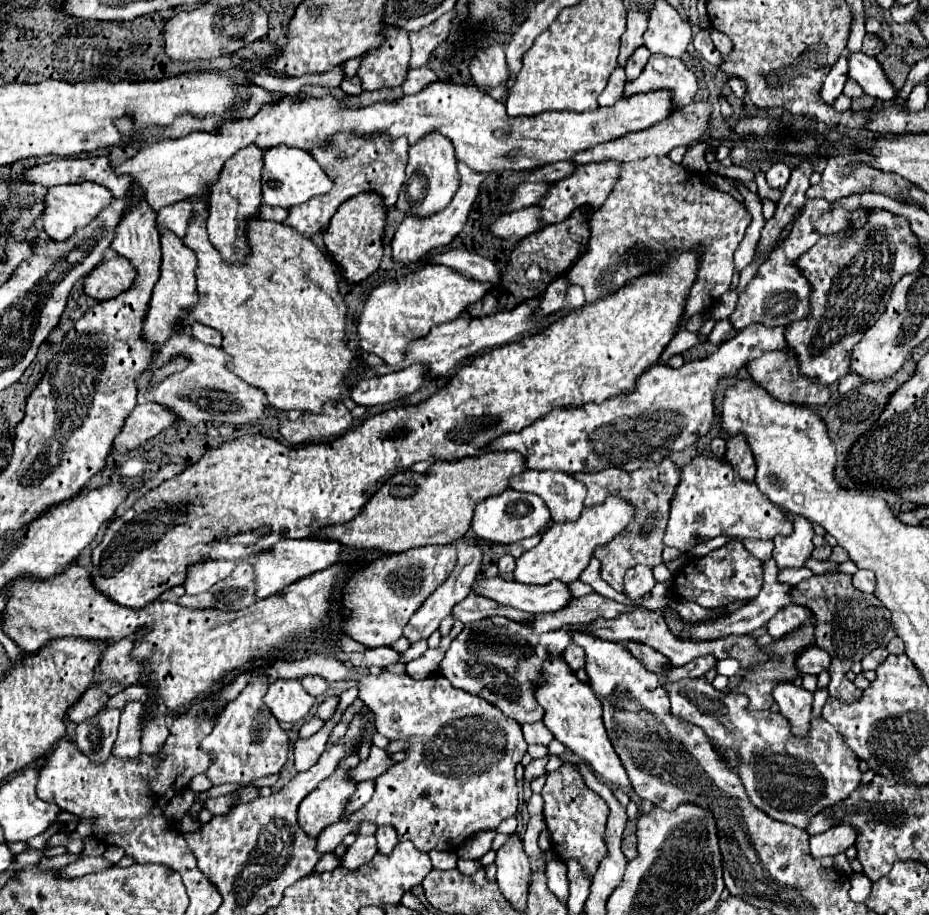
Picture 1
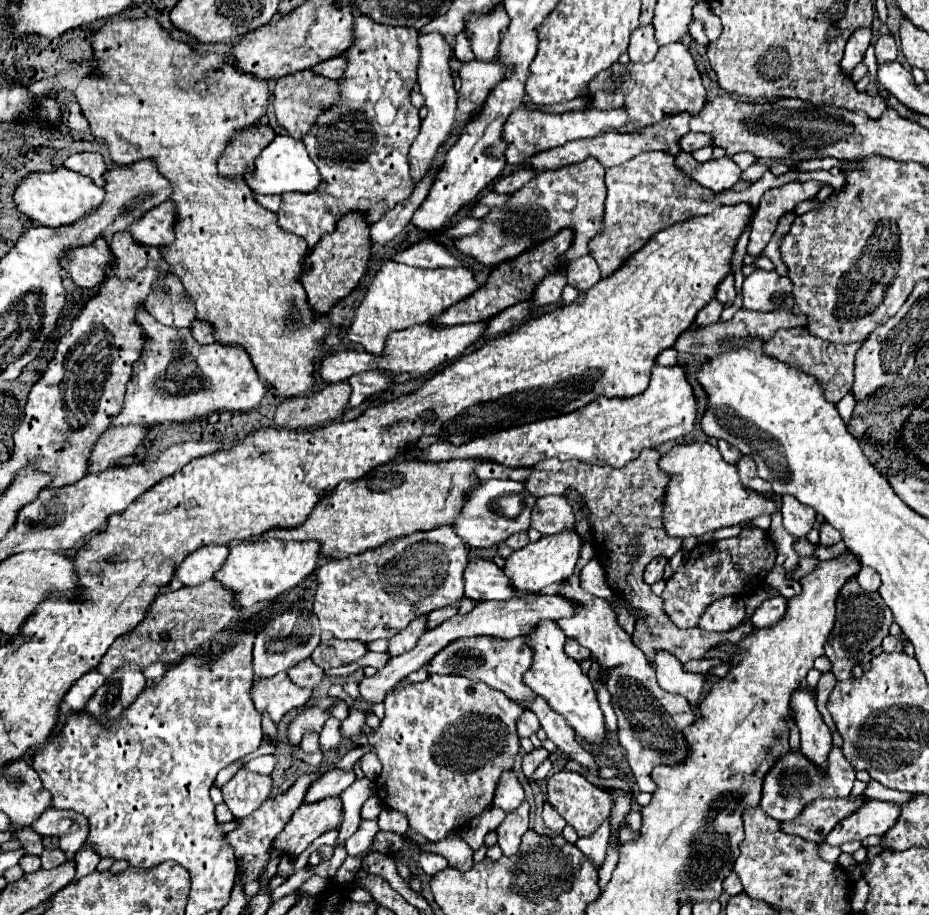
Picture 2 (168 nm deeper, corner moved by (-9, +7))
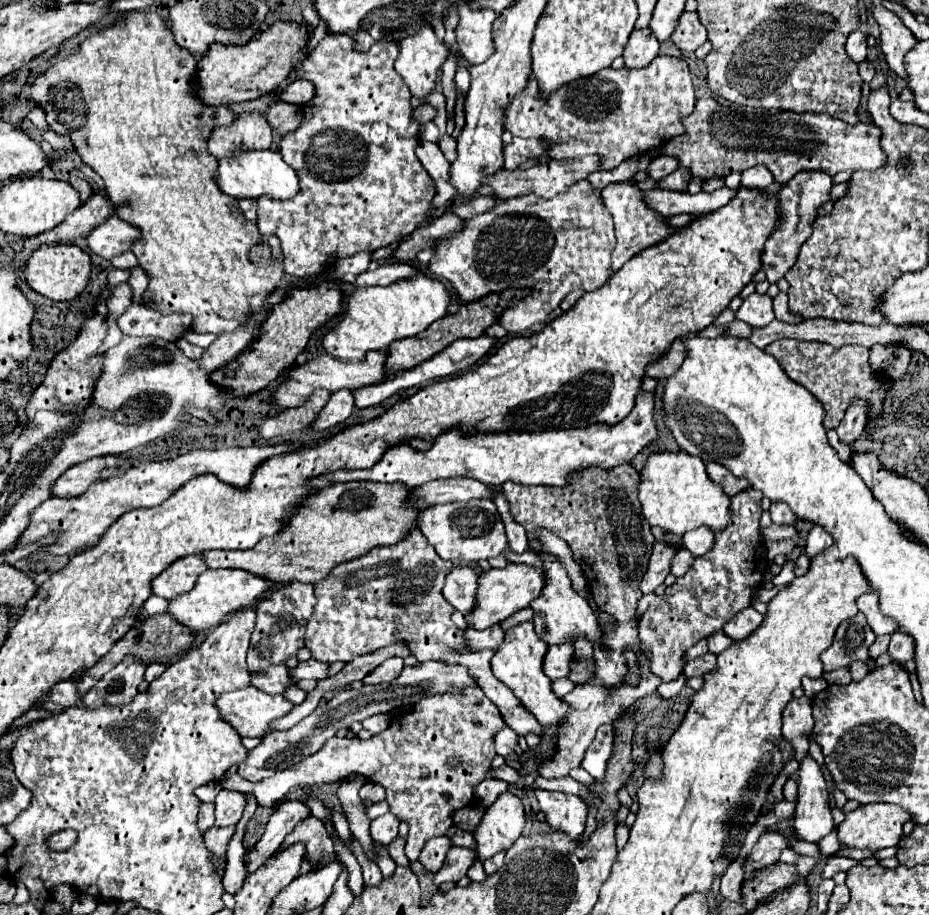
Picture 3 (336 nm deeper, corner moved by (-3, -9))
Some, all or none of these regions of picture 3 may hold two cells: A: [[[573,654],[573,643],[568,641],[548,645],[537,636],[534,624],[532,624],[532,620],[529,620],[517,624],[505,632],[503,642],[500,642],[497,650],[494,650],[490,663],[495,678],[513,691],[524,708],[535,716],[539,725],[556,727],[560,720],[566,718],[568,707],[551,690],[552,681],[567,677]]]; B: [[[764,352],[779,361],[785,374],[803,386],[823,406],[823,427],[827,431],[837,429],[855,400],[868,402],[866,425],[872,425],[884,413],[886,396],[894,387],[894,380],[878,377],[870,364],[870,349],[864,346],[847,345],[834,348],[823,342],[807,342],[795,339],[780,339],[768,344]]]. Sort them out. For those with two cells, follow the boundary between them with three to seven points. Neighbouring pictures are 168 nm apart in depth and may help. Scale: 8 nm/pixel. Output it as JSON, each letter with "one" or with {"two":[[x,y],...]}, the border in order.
{"A":{"two":[[548,645],[542,657],[542,671],[551,681]]},"B":"one"}

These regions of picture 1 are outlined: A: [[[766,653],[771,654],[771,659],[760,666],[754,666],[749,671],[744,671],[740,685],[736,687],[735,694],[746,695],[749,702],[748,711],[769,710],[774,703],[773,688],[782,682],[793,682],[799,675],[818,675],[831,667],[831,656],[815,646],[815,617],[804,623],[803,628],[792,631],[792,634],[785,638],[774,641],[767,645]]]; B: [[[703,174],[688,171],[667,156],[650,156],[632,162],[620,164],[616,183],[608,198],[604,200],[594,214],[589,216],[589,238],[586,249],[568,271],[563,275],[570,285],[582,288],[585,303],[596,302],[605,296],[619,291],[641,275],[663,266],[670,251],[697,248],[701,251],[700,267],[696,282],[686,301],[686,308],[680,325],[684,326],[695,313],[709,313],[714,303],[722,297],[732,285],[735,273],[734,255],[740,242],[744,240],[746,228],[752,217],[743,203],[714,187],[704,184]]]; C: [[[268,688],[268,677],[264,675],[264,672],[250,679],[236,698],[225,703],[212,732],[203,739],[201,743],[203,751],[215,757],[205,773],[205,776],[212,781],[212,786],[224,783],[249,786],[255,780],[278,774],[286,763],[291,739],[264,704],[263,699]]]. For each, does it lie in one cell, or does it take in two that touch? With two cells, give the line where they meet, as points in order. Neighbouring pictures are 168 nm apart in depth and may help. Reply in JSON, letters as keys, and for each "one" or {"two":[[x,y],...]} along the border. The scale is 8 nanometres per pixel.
{"A":{"two":[[814,645],[808,646],[795,658],[795,667],[801,674]]},"B":"one","C":"one"}

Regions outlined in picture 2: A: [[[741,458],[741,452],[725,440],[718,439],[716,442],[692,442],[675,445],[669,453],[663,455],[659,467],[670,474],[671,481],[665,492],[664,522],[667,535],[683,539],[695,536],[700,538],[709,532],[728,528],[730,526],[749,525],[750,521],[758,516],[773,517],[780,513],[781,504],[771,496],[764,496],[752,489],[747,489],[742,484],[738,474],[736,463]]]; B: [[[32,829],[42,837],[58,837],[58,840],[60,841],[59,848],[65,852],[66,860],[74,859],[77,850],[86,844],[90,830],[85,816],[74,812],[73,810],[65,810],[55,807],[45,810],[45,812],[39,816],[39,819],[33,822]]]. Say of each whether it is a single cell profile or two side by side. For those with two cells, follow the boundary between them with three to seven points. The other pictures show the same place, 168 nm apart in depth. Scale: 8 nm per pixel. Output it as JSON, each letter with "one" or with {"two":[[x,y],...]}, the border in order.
{"A":{"two":[[715,442],[714,444],[720,455],[725,460],[735,464]]},"B":"one"}

